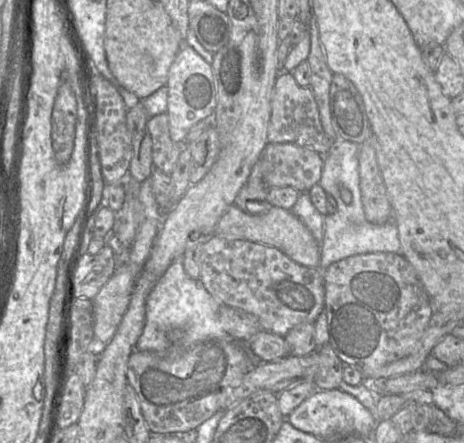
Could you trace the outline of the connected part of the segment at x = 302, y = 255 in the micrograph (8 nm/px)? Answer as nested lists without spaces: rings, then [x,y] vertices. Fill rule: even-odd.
[[[237,205],[230,206],[217,222],[214,235],[225,239],[241,239],[278,248],[290,259],[306,267],[317,268],[320,261],[320,245],[305,225],[290,210],[272,207],[260,215],[250,215]]]

